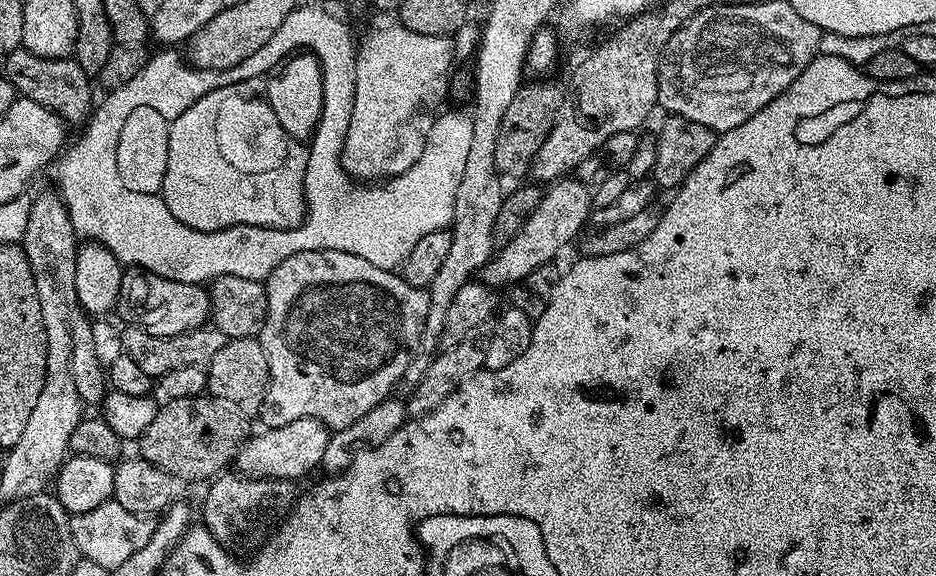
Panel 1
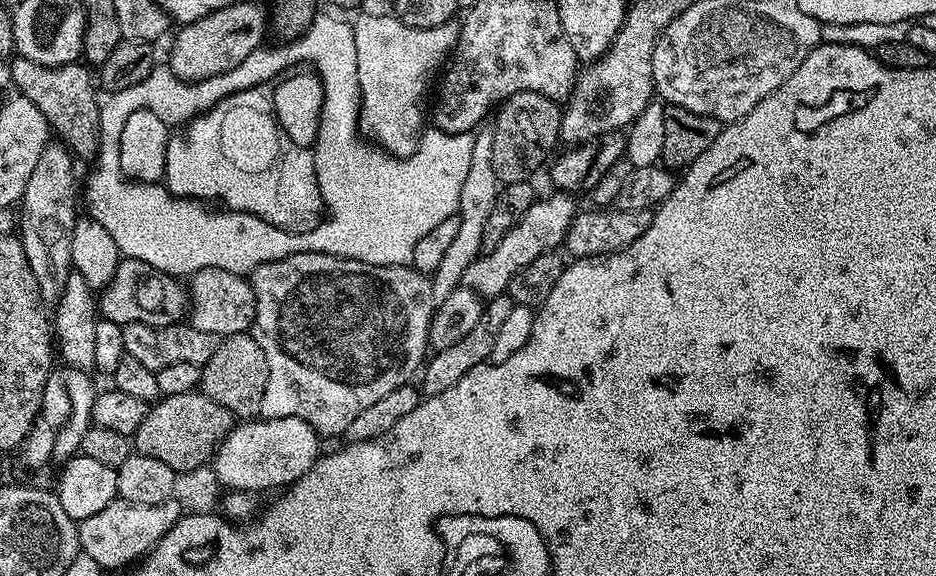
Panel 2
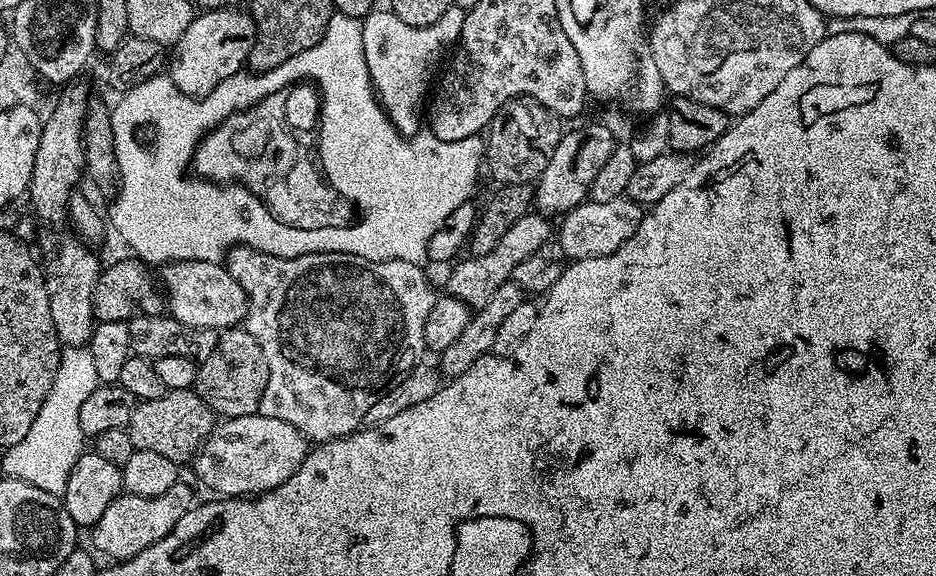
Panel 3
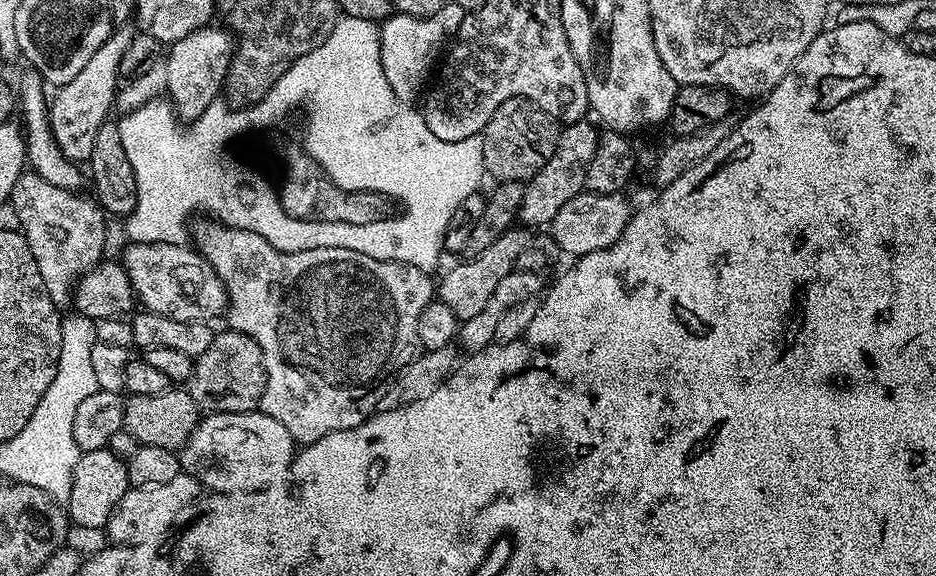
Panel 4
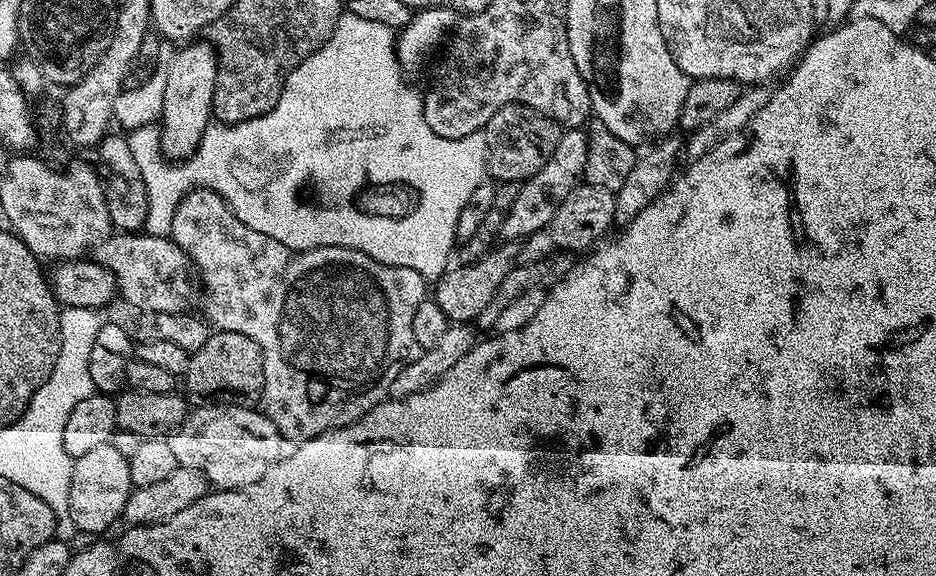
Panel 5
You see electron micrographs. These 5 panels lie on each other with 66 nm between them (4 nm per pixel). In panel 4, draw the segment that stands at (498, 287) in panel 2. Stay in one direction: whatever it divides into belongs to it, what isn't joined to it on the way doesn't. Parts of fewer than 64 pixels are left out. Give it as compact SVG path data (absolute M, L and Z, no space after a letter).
M527 227L508 228L506 234L502 234L502 238L497 238L487 250L482 250L478 258L461 259L460 264L454 265L441 280L438 280L438 298L446 302L450 310L454 310L457 320L463 322L474 318L474 314L479 314L482 306L486 306L490 294L494 294L498 282L502 282L506 274L514 271L522 250L530 245L532 238L533 233Z

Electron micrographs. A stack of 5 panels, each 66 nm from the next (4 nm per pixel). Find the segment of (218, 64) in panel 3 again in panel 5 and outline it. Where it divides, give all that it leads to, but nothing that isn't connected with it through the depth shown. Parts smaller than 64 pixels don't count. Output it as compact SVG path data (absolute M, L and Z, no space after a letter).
M188 42L172 56L172 61L166 64L168 73L166 74L166 92L162 97L161 116L158 121L160 129L160 148L164 155L173 161L180 162L192 155L200 147L204 132L207 131L212 115L212 99L216 89L216 79L218 78L218 62L216 61L216 51L207 42Z

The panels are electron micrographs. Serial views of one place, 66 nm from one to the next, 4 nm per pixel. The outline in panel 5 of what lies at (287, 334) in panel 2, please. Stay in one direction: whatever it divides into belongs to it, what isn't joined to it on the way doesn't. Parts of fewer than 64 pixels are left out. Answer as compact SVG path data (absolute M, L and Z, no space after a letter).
M195 188L194 191L186 193L182 202L178 202L178 210L174 210L170 238L185 252L192 261L193 269L198 273L198 284L202 289L202 308L204 304L205 312L203 315L209 325L222 332L246 334L246 338L254 338L254 342L258 342L264 355L262 411L270 418L270 422L274 422L285 441L303 442L323 432L329 432L331 428L341 428L354 423L358 418L365 416L375 404L385 399L394 378L398 378L398 374L408 363L420 357L422 350L414 339L414 310L418 310L418 302L426 298L426 281L422 274L418 274L418 270L383 264L353 248L311 248L299 252L270 238L270 234L262 234L246 226L246 222L242 222L234 214L232 205L227 204L218 193L209 188Z

